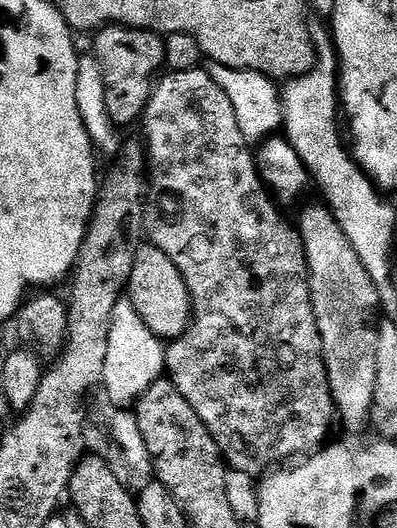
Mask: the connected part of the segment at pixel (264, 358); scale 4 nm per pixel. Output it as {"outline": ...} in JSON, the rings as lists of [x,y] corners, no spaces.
{"outline":[[[210,70],[171,71],[164,74],[154,84],[151,99],[147,102],[147,108],[143,110],[141,116],[142,123],[143,131],[147,134],[145,155],[149,160],[149,194],[145,199],[142,226],[147,227],[147,235],[151,238],[148,239],[150,246],[161,249],[161,253],[165,253],[165,257],[169,257],[169,261],[173,261],[173,265],[177,265],[177,269],[183,275],[187,292],[191,294],[191,323],[187,326],[185,334],[166,348],[166,374],[171,374],[168,375],[169,382],[178,389],[181,397],[185,397],[185,401],[189,401],[189,405],[195,410],[197,417],[201,417],[207,431],[215,439],[215,444],[219,446],[219,454],[223,456],[224,460],[232,468],[235,466],[237,470],[244,471],[247,475],[260,474],[259,476],[262,476],[264,473],[291,461],[286,461],[286,459],[291,459],[294,455],[303,457],[322,448],[329,439],[327,430],[331,427],[333,400],[331,388],[327,386],[327,367],[323,364],[323,346],[319,340],[319,330],[311,304],[311,290],[307,280],[307,258],[303,252],[303,241],[299,237],[298,230],[292,224],[290,227],[283,220],[282,213],[278,211],[280,208],[277,206],[276,200],[262,186],[259,186],[260,188],[223,187],[220,191],[207,191],[207,179],[258,180],[260,178],[256,152],[245,137],[245,133],[241,133],[241,125],[237,125],[237,113],[233,113],[233,105],[229,105],[229,97],[225,97],[221,85],[217,85],[217,81],[213,81]]]}

